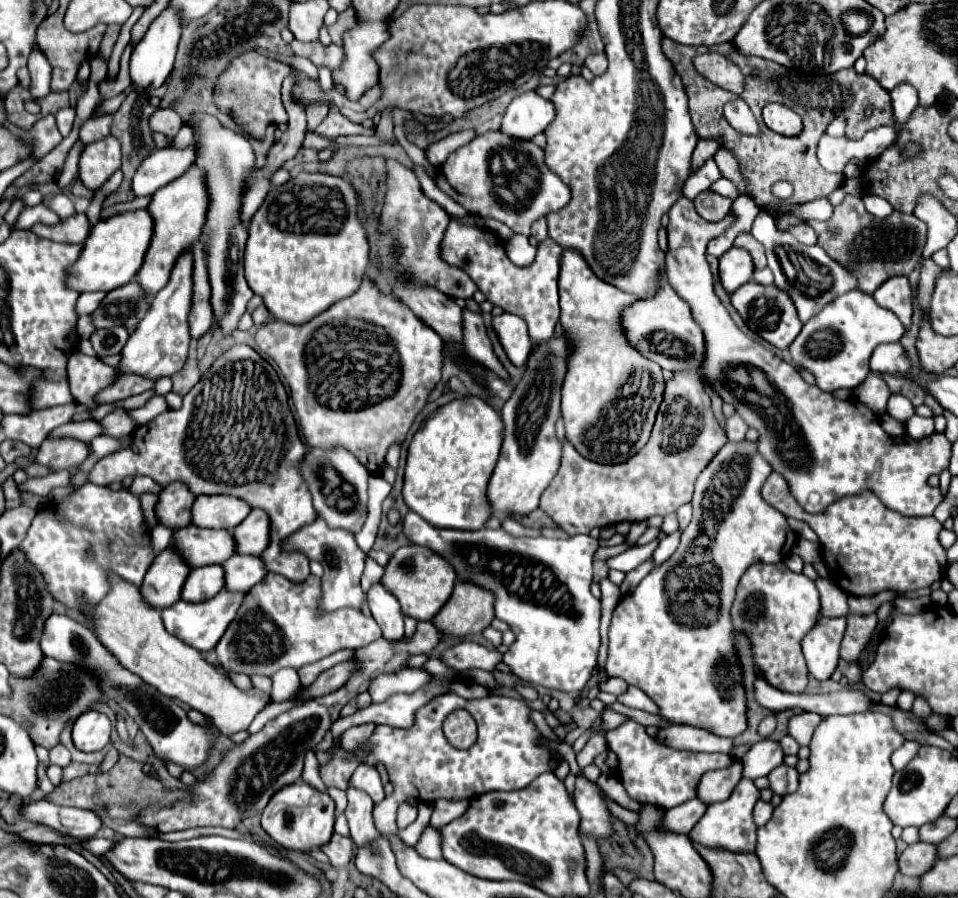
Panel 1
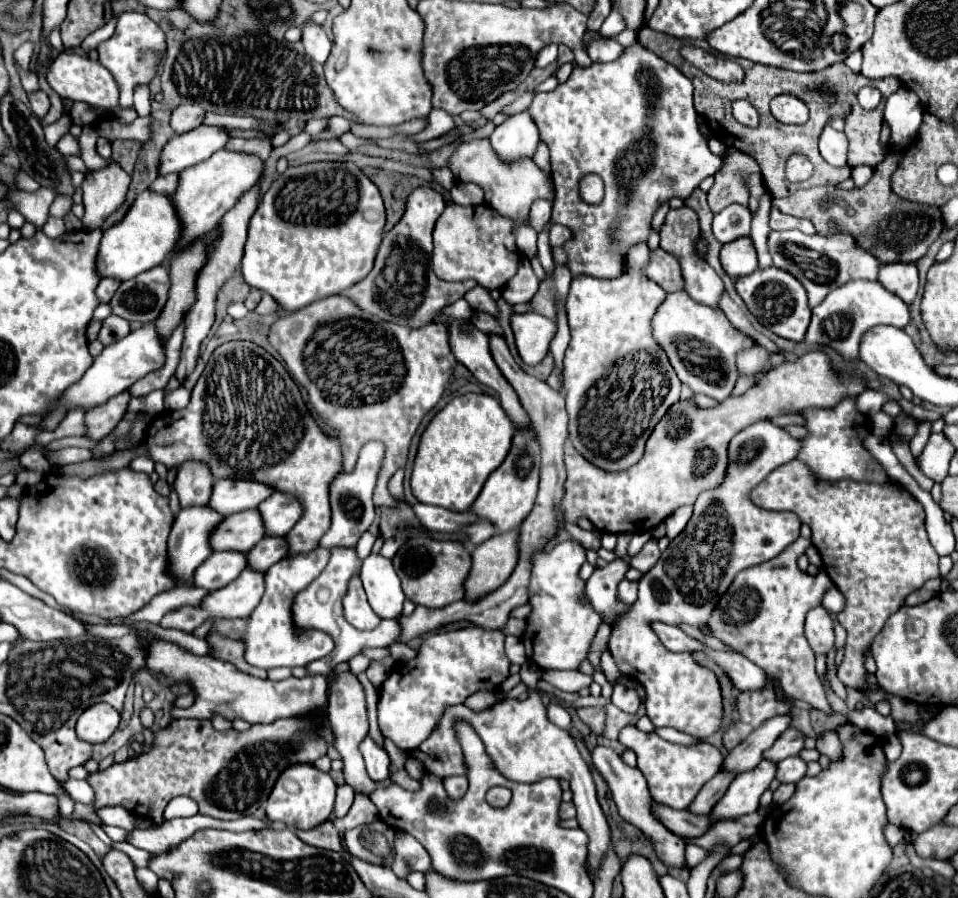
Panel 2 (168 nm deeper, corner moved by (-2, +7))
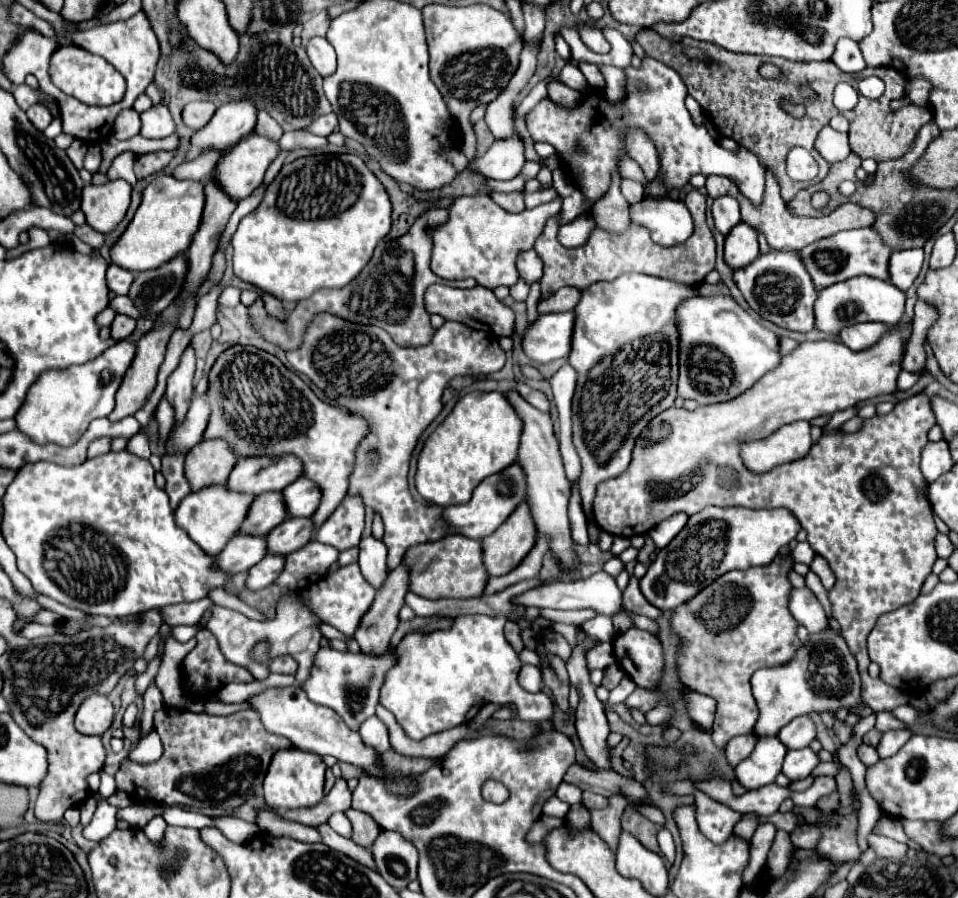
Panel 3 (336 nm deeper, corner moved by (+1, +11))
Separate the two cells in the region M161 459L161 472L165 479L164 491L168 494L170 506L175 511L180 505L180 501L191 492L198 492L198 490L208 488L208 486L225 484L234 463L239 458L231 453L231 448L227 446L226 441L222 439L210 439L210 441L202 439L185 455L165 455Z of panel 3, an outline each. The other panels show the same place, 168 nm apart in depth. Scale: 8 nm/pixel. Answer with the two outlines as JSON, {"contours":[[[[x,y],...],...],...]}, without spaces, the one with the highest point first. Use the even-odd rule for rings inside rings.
{"contours":[[[[222,439],[198,441],[185,454],[184,473],[191,492],[225,484],[238,459]]],[[[165,455],[161,459],[161,472],[165,479],[164,491],[168,494],[170,506],[175,511],[180,501],[191,493],[184,473],[185,455]]]]}

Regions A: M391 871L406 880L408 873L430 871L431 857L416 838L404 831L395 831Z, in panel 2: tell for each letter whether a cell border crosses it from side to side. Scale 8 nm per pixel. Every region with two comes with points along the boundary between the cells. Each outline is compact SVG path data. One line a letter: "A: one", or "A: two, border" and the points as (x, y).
A: one

